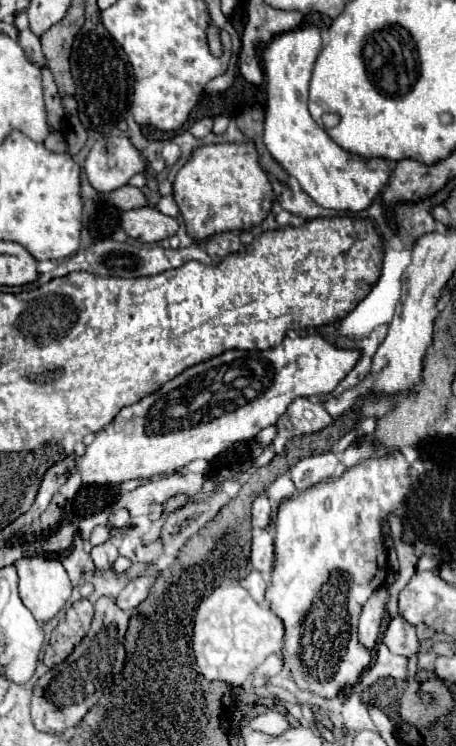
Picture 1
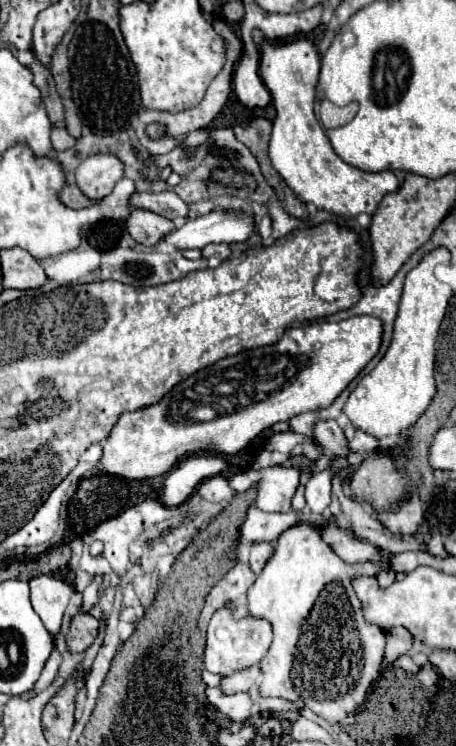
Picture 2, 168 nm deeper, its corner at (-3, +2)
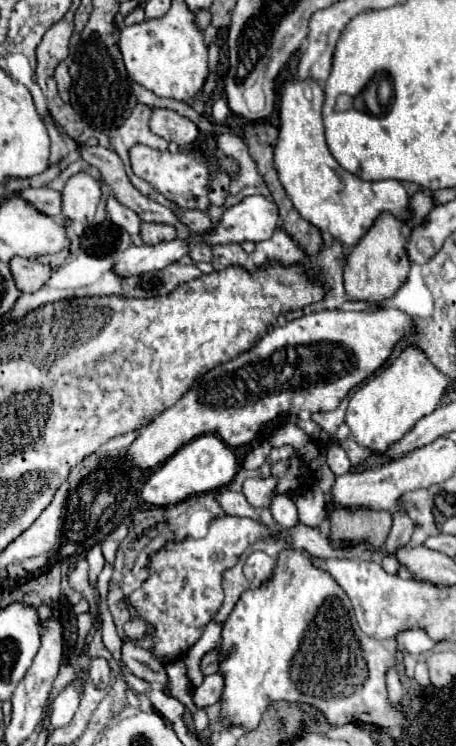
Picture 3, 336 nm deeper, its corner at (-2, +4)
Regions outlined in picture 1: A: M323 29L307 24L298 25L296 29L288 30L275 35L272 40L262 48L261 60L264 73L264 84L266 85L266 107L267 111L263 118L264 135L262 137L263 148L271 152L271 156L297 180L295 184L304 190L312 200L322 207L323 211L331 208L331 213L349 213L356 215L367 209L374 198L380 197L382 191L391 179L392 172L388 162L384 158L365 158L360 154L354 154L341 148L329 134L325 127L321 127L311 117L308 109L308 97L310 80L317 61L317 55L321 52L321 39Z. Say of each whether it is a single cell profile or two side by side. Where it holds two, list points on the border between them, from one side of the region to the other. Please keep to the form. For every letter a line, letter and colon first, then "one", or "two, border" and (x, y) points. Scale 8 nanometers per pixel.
A: one

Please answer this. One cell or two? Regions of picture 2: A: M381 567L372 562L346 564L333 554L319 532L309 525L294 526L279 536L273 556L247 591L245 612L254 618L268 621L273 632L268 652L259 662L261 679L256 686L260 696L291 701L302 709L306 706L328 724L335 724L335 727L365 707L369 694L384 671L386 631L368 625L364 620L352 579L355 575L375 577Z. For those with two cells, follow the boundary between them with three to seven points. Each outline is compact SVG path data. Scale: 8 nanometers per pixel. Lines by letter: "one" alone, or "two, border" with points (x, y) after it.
A: one

